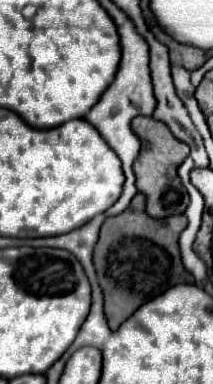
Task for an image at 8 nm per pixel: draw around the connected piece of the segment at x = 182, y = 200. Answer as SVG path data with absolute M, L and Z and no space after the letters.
M134 117L132 119L132 131L138 135L138 139L144 143L148 151L140 151L138 159L134 161L134 175L136 175L136 189L146 195L146 213L154 219L164 219L170 215L180 215L188 207L188 193L180 185L180 179L176 175L178 165L188 157L188 145L178 141L170 129L152 117Z

